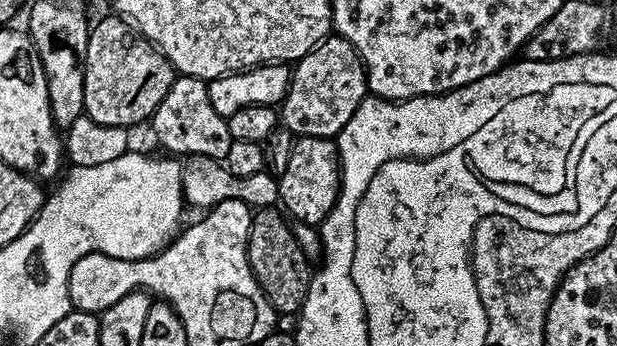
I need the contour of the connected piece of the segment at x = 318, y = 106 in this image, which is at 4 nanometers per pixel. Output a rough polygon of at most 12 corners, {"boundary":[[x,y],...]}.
{"boundary":[[349,40],[294,63],[281,122],[334,139],[368,97]]}

